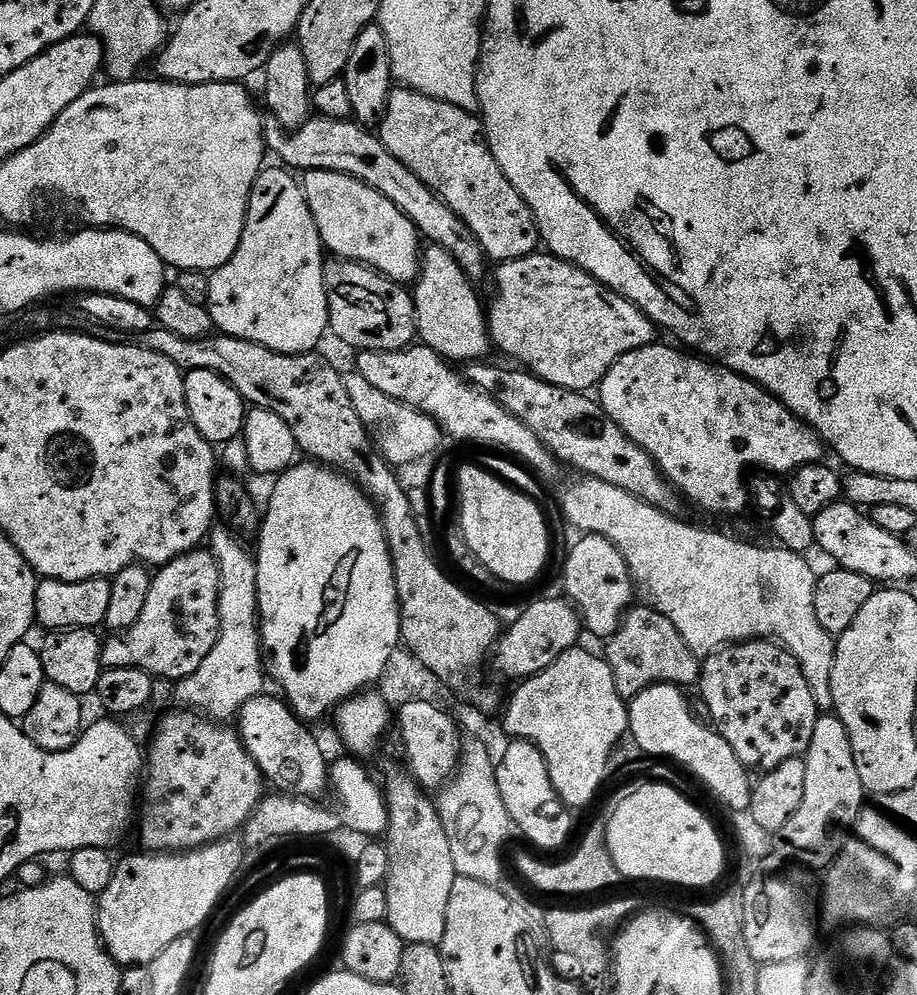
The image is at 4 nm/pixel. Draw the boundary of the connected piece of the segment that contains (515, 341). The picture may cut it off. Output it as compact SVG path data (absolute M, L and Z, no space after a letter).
M551 254L540 255L505 260L495 265L496 297L492 300L492 308L490 304L486 312L488 339L495 351L497 348L502 355L517 360L512 361L517 365L526 365L527 371L548 384L562 386L571 392L587 393L599 385L610 366L614 366L622 354L657 343L656 324L642 310L638 310L638 306L586 274L586 270Z

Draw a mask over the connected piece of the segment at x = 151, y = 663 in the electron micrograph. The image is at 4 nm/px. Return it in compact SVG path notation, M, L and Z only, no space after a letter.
M197 550L194 552L187 552L178 558L174 558L170 563L163 565L163 567L153 575L150 594L146 594L146 607L142 609L142 618L138 618L138 622L134 622L134 626L130 626L126 631L109 635L107 639L103 641L104 649L102 650L102 662L104 663L105 668L137 668L138 670L146 670L153 678L160 679L161 676L164 680L172 680L171 682L179 682L188 676L192 676L194 670L198 670L198 666L202 666L202 661L208 657L210 650L214 650L214 642L218 642L218 638L220 637L219 601L220 567L216 565L216 557L212 555L211 551Z

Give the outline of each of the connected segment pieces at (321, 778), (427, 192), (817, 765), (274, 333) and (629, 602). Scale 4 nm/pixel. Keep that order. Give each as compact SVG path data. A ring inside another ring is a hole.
M261 694L250 698L238 713L240 741L256 765L260 767L265 781L272 784L277 793L291 794L301 798L320 798L330 784L330 760L324 757L316 736L308 732L309 725L292 711L287 700L279 695Z
M316 114L300 128L289 131L277 120L270 118L264 123L264 142L271 153L277 152L285 160L281 161L289 169L300 168L301 173L330 170L358 178L366 186L378 190L383 196L390 198L390 202L394 202L394 206L398 206L398 210L402 210L402 214L406 214L410 222L414 222L421 237L429 245L446 250L452 255L469 280L480 282L483 278L486 257L466 222L462 222L462 218L458 218L458 214L454 214L454 210L450 210L446 202L439 200L434 190L430 190L430 186L426 186L426 182L418 178L418 174L402 166L402 162L398 162L398 158L394 158L394 154L386 150L379 135L371 127L358 124L355 119L335 120Z
M824 714L817 719L810 746L802 759L806 766L802 802L790 814L786 826L774 833L774 852L793 865L827 870L844 849L844 843L856 827L860 809L866 804L862 778L858 778L858 766L854 766L854 750L850 750L850 734L846 734L846 726L842 726L835 714Z
M265 167L261 171L260 177L252 183L252 193L248 199L248 213L246 214L246 222L242 230L242 238L238 242L238 250L230 258L230 262L226 262L221 268L217 268L210 276L210 298L206 305L208 313L212 316L213 325L223 335L233 336L234 338L242 338L246 342L254 342L258 346L266 346L275 352L282 354L290 354L291 356L302 356L312 354L317 351L316 348L323 338L324 332L329 331L328 323L328 299L326 298L326 286L324 285L324 265L326 263L326 249L324 243L320 240L318 234L318 226L314 222L314 214L310 214L310 206L304 197L304 189L301 181L296 180L291 171L287 167L280 168Z
M584 534L579 539L564 564L563 595L578 609L587 635L589 632L610 638L618 630L624 613L633 607L634 581L622 554L606 537Z

